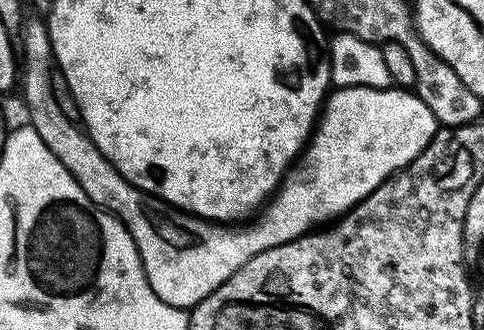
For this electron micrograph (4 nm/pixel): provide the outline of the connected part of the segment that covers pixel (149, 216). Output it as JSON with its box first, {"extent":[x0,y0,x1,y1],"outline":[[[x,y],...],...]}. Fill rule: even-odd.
{"extent":[21,17,439,310],"outline":[[[28,17],[22,26],[21,39],[23,38],[23,75],[21,89],[25,98],[25,106],[29,109],[28,125],[39,132],[39,140],[51,148],[51,152],[75,176],[79,188],[91,196],[96,206],[102,206],[110,214],[116,214],[122,222],[126,223],[129,233],[133,235],[141,263],[145,269],[147,280],[159,296],[167,304],[180,310],[189,310],[197,306],[215,288],[219,288],[233,273],[247,260],[251,260],[259,252],[270,250],[293,242],[296,238],[316,231],[326,224],[349,213],[379,184],[393,177],[398,170],[405,169],[431,142],[439,129],[436,116],[422,102],[421,98],[405,88],[367,88],[366,86],[342,86],[334,89],[326,97],[323,109],[320,111],[317,125],[295,165],[285,175],[277,193],[269,199],[267,205],[252,220],[244,224],[222,224],[210,222],[206,219],[186,214],[176,208],[161,208],[157,210],[158,203],[148,193],[142,192],[122,176],[113,165],[99,152],[99,148],[85,133],[76,121],[68,119],[63,114],[55,98],[52,88],[53,57],[50,44],[48,25],[41,19]]]}

